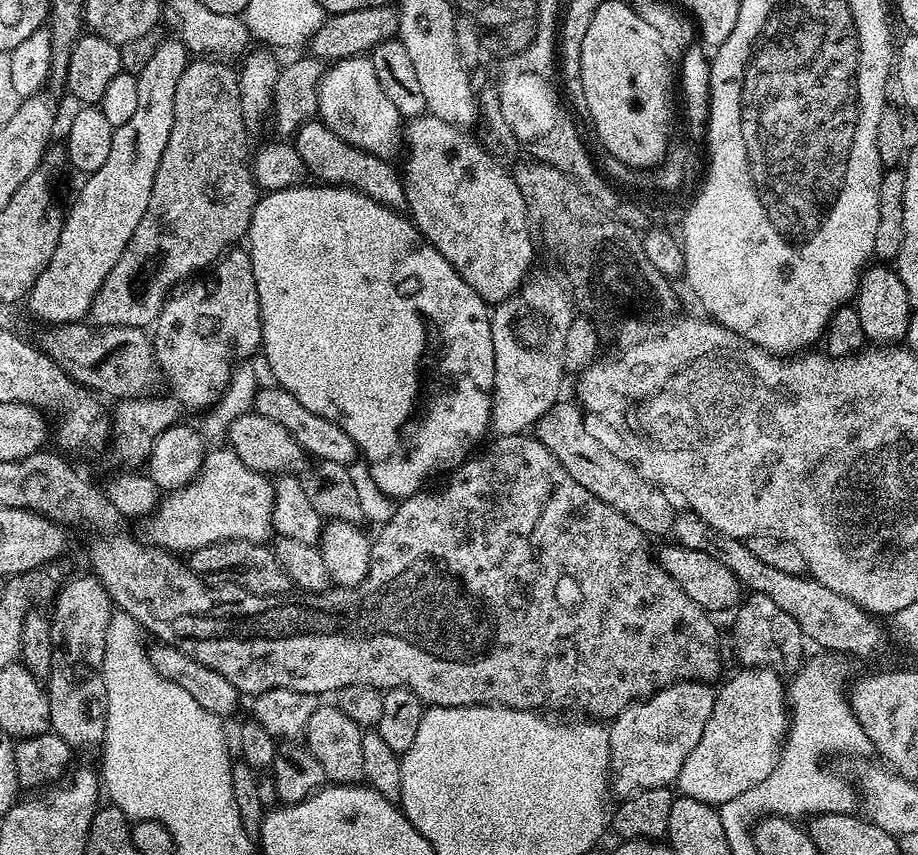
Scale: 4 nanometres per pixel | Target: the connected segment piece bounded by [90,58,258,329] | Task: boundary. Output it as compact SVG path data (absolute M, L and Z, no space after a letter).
M192 58L189 59L186 70L182 70L182 78L178 78L178 90L174 94L174 126L170 129L170 142L166 142L166 150L162 150L162 158L158 162L158 170L154 174L154 186L150 190L150 202L146 206L146 214L142 214L142 222L138 222L138 230L134 230L134 234L130 238L126 250L122 250L122 258L118 258L118 262L114 262L114 270L110 270L110 274L106 274L106 282L102 282L102 286L94 298L90 313L90 320L93 325L101 328L130 326L131 328L142 329L147 329L149 326L155 325L164 301L173 295L174 289L177 286L183 285L193 274L200 274L205 270L211 269L212 265L229 248L239 245L247 237L248 227L256 209L258 189L256 186L256 178L252 174L248 161L250 148L244 144L244 141L250 138L250 129L242 118L240 77L237 69L235 67L231 68L228 64L231 63L225 62L220 58Z

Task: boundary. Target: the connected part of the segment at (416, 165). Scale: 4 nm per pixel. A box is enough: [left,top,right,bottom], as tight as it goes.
[402,114,533,306]

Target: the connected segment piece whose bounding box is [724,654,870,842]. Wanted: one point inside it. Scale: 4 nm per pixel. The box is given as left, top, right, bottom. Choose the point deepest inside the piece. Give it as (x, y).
(821, 724)

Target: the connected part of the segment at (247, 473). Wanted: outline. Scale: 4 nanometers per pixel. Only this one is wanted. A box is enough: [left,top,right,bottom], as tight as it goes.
[147,446,274,554]

